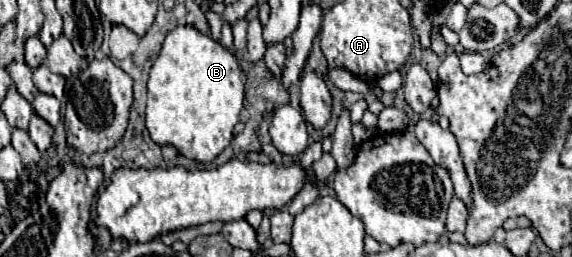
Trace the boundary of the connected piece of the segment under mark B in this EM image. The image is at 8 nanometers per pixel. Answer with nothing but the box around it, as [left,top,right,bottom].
[146,26,244,162]

